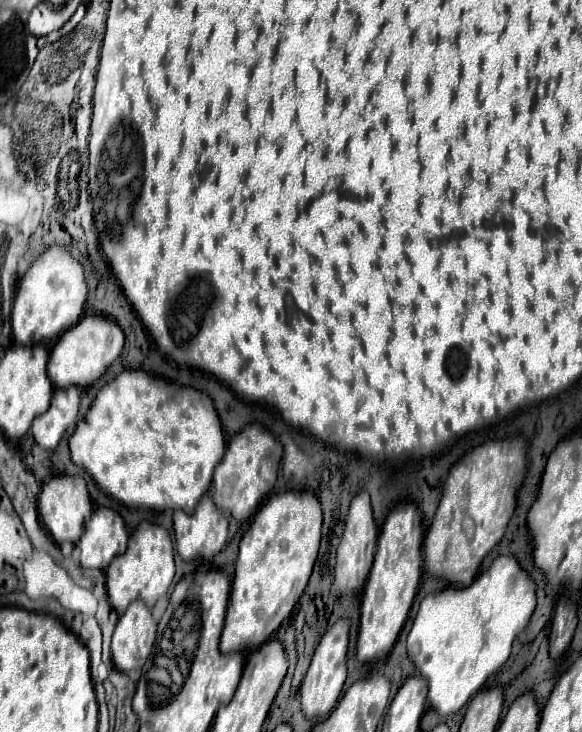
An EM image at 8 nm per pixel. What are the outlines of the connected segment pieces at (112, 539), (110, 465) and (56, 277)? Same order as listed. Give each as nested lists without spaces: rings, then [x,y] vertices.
[[[98,508],[86,522],[84,534],[78,540],[78,556],[82,568],[106,570],[114,556],[126,552],[128,532],[120,514],[108,508]]]
[[[124,370],[118,378],[106,384],[98,392],[84,422],[80,422],[70,436],[72,462],[82,466],[102,492],[120,500],[128,508],[148,508],[156,512],[176,508],[192,512],[198,500],[208,492],[212,472],[218,466],[218,460],[222,460],[224,450],[224,432],[212,400],[196,388],[182,388],[154,378],[144,370]]]
[[[50,246],[44,254],[40,254],[34,264],[28,268],[24,278],[18,284],[18,292],[12,308],[12,336],[20,346],[34,344],[50,344],[54,338],[62,336],[68,328],[72,328],[82,312],[86,302],[86,282],[84,270],[76,258],[72,258],[70,250],[62,246]]]

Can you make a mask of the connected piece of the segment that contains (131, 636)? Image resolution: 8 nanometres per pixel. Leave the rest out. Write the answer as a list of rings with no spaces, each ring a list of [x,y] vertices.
[[[142,600],[130,604],[120,616],[112,636],[112,660],[114,666],[128,674],[138,670],[152,652],[156,640],[156,620]]]

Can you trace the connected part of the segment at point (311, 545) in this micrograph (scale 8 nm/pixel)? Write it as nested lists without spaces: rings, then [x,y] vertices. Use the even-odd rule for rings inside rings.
[[[290,490],[284,494],[274,494],[258,510],[258,514],[252,520],[252,526],[240,540],[240,554],[236,560],[228,616],[226,616],[226,624],[224,624],[222,640],[220,640],[222,654],[246,652],[246,650],[260,648],[266,640],[270,640],[274,636],[274,632],[282,626],[282,622],[292,618],[294,606],[310,580],[310,574],[312,574],[312,568],[314,568],[314,562],[318,556],[320,536],[322,536],[320,528],[322,528],[322,510],[320,510],[318,498],[312,492]]]

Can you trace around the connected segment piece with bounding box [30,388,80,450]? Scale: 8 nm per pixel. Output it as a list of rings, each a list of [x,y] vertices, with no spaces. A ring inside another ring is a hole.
[[[64,388],[56,390],[52,396],[52,404],[48,412],[34,418],[30,434],[36,444],[44,450],[56,450],[64,432],[76,422],[80,408],[80,390]]]

